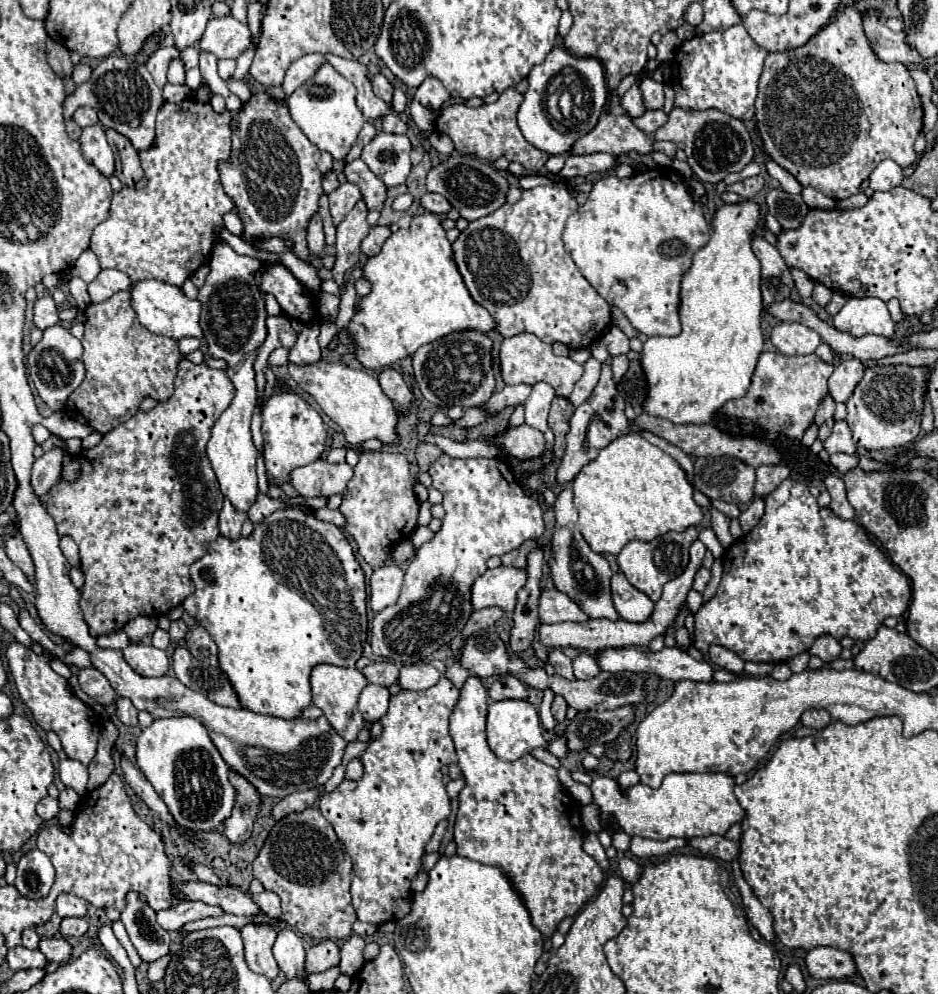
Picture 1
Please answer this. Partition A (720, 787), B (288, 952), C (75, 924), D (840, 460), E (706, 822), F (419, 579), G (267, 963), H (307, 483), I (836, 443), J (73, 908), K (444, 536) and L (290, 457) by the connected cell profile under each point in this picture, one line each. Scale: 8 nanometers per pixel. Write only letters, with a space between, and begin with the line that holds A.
A E
B
C
D
F K
G
H
I
J
L

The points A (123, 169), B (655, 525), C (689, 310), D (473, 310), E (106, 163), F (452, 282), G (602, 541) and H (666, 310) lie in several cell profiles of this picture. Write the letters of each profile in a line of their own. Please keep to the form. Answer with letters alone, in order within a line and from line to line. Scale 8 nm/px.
A
B G
C
D F
E
H

